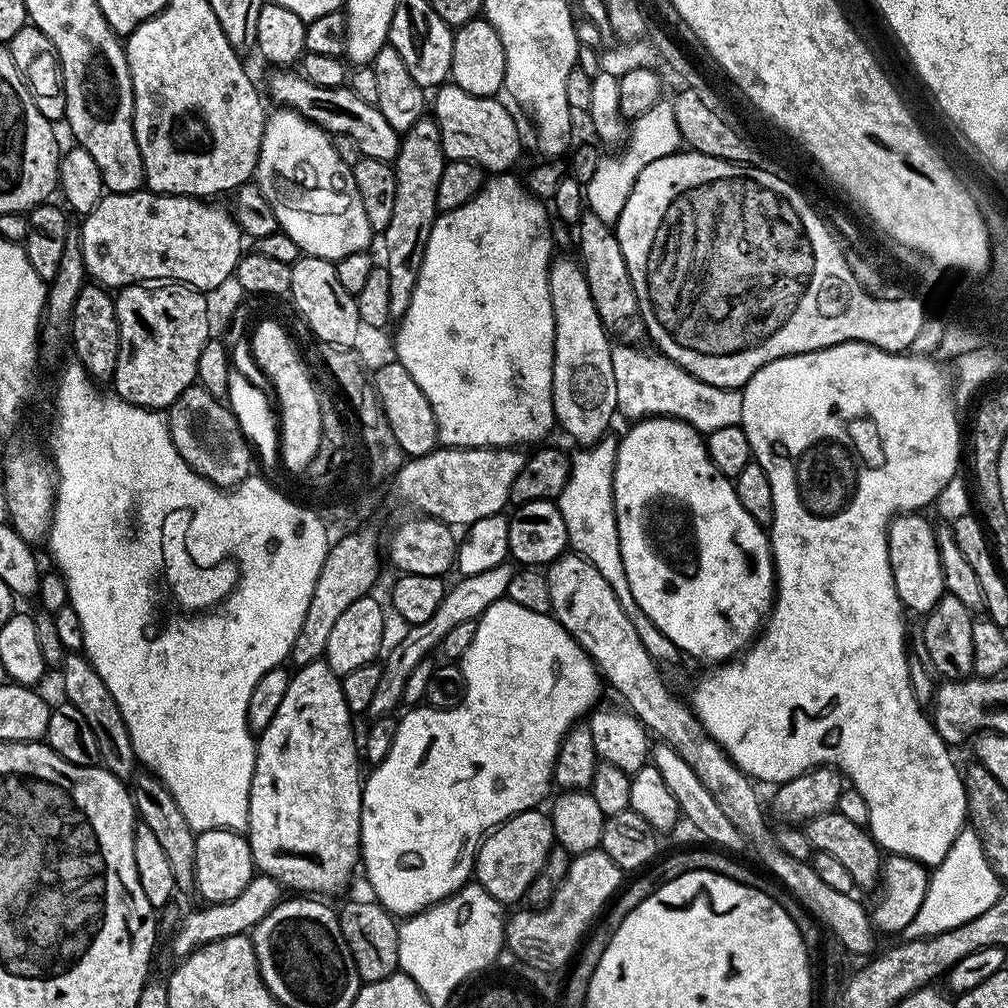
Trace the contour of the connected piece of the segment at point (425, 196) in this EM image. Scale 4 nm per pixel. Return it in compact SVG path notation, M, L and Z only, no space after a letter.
M425 114L400 137L400 149L394 161L398 182L394 214L390 218L390 226L386 226L382 233L382 267L386 274L390 274L390 314L393 318L406 314L410 298L414 294L414 286L418 286L418 274L422 270L426 242L430 242L430 230L438 215L438 181L442 178L445 163L442 138L436 121L431 115Z

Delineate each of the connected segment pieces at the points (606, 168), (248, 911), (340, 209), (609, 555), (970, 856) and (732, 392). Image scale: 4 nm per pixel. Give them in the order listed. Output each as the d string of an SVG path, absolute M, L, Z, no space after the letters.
M662 98L646 114L642 114L638 119L631 121L628 139L623 145L621 156L605 155L598 164L594 176L588 184L584 186L584 202L587 209L598 215L602 222L615 225L622 206L626 206L626 198L630 198L630 190L650 162L658 158L666 158L681 151L682 141L678 122L674 118L674 110L667 99Z
M263 874L253 875L252 880L246 886L246 890L242 890L242 894L238 894L238 898L230 898L230 902L208 904L207 906L200 906L204 908L194 909L177 926L176 937L172 940L172 952L176 958L183 958L204 944L222 938L251 933L252 929L258 926L258 922L262 922L262 918L266 918L266 914L270 914L270 910L274 910L274 906L279 904L281 899L282 885L280 883Z
M276 110L273 116L271 113L265 119L254 183L260 187L262 194L266 194L266 202L270 202L270 210L274 210L279 231L294 238L301 253L335 262L346 258L346 254L365 251L374 239L370 222L366 222L366 210L362 210L362 198L358 198L352 169L342 162L333 137L296 112Z
M605 435L596 444L587 447L583 456L571 455L571 473L568 475L566 486L563 492L557 497L556 503L559 506L563 521L566 522L569 547L585 560L591 562L595 569L602 574L615 592L619 605L625 611L626 616L634 625L634 630L646 647L647 653L663 669L674 668L679 660L682 660L682 653L656 626L647 618L645 612L634 600L634 594L630 591L629 583L626 580L625 567L622 564L621 544L618 542L618 530L616 515L613 506L613 474L617 462L617 446L619 441L612 435Z
M965 826L958 838L954 838L950 854L946 854L946 858L942 858L942 862L935 865L926 890L926 902L922 902L922 910L914 914L914 922L906 926L903 935L908 938L923 938L954 930L970 922L970 918L986 914L986 910L990 910L990 906L998 902L1001 891L1002 881L982 850L980 835L971 826Z
M617 343L613 345L615 398L617 413L631 421L647 419L650 416L670 416L684 420L702 434L740 423L743 393L739 389L710 386L694 378L664 353L649 355L643 347Z

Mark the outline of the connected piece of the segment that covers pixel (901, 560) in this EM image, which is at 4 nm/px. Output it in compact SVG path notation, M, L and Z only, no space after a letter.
M905 512L892 517L892 524L888 527L888 553L890 554L890 570L894 574L894 586L898 590L900 603L909 613L927 614L931 612L938 601L946 595L942 576L942 558L938 558L938 542L933 521L930 522L924 517L924 514L915 512Z

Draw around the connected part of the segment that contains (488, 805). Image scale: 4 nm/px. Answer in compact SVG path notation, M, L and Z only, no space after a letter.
M507 598L494 602L476 621L474 642L470 642L470 650L466 650L466 654L459 661L459 666L466 678L464 701L457 708L413 707L409 711L412 713L396 725L394 746L390 746L390 754L386 754L384 761L371 769L372 773L369 776L367 773L362 784L360 793L362 872L364 868L365 874L368 875L368 884L373 892L371 895L386 911L397 918L407 918L416 915L417 912L425 912L430 906L442 902L448 896L453 896L458 889L473 879L476 851L480 848L480 841L505 820L509 820L520 812L531 812L539 805L536 803L547 794L548 784L550 788L553 783L552 763L556 760L564 735L585 713L597 707L596 699L600 696L600 684L602 688L602 677L597 672L595 664L584 653L580 643L561 626L555 616L534 614L534 610L525 610L524 607L518 606L518 602Z

